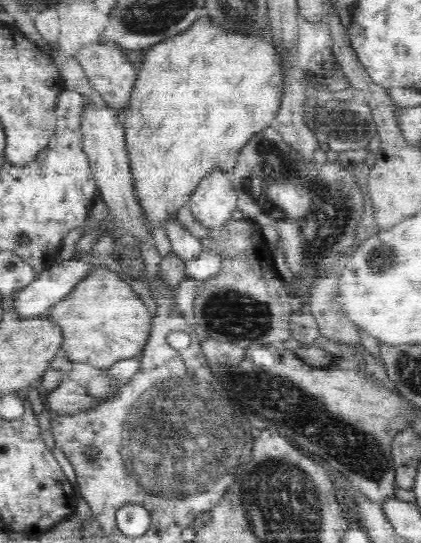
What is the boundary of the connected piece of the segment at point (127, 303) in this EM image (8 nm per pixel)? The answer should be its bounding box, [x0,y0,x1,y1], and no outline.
[46,265,152,370]

